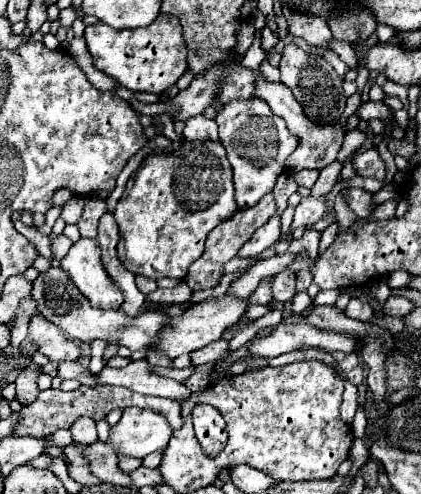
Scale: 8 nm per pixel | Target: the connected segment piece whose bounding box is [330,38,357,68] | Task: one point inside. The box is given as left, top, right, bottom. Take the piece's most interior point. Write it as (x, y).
(345, 51)

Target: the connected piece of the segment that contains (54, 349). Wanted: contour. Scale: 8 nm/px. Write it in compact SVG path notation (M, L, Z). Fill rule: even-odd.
M35 315L29 325L29 335L33 343L39 345L39 351L47 355L51 361L77 361L81 357L81 347L77 347L71 339L65 337L65 333L49 323L43 315Z

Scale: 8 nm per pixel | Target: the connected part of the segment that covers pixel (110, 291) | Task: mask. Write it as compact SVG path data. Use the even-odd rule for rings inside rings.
M79 239L73 243L69 253L61 259L61 267L93 307L119 309L123 305L123 293L101 265L101 249L97 249L95 239Z

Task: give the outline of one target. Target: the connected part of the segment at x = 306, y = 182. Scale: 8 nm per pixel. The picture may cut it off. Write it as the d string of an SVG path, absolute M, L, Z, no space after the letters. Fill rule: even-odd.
M299 171L299 173L293 173L293 179L297 181L297 185L301 187L313 187L315 181L319 177L319 171Z

